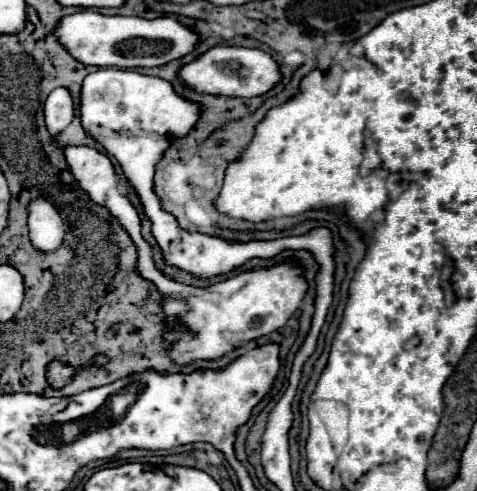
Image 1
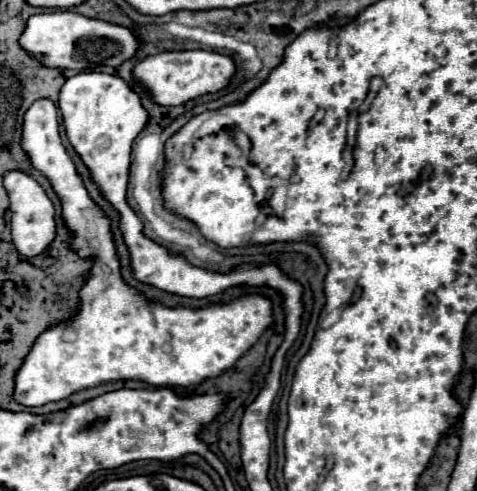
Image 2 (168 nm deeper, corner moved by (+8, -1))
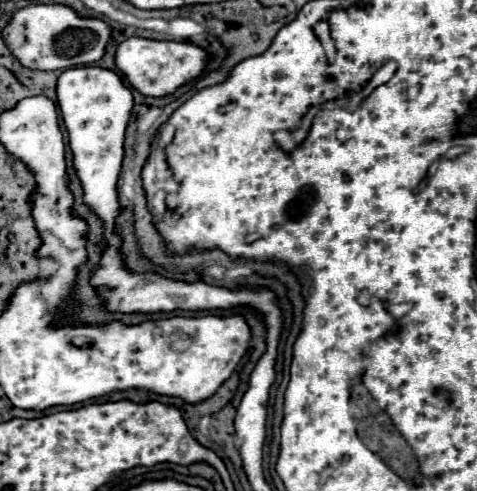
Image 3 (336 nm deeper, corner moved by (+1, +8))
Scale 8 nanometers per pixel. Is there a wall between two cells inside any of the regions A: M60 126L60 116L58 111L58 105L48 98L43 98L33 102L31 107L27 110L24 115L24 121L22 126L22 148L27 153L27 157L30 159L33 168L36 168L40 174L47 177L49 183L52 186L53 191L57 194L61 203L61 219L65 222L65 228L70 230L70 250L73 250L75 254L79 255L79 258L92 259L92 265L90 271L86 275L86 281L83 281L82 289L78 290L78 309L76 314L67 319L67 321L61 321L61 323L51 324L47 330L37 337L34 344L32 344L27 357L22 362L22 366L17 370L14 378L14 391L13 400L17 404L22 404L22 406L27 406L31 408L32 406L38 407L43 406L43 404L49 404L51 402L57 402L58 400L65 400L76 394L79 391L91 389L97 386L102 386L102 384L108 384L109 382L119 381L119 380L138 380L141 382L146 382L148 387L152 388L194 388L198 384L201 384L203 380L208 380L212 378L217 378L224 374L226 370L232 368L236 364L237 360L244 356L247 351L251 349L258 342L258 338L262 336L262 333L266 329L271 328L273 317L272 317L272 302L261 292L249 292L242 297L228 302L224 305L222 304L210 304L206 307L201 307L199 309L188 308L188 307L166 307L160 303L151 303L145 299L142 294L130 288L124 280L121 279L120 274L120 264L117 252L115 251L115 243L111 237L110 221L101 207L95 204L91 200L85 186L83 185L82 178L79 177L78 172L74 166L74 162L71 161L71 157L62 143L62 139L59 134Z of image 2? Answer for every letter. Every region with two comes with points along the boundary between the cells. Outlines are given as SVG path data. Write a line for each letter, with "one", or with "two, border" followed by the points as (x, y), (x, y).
A: one

